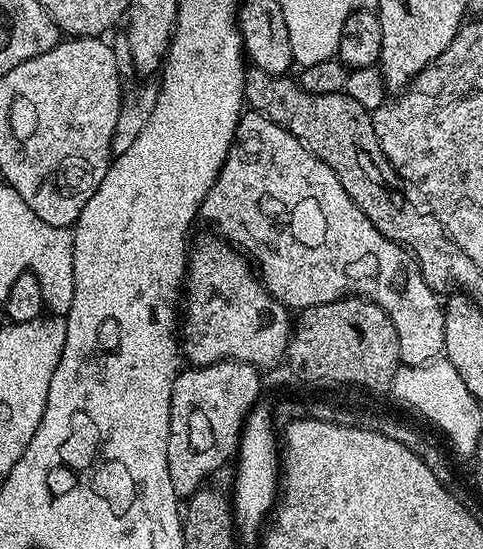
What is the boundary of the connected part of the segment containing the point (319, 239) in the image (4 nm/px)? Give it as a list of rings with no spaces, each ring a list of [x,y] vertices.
[[[246,110],[224,166],[202,203],[201,219],[207,220],[226,240],[254,259],[262,271],[261,287],[279,300],[287,310],[305,310],[324,302],[360,296],[371,300],[396,326],[398,359],[403,365],[426,364],[443,355],[444,304],[439,293],[432,291],[414,256],[401,244],[392,242],[348,198],[348,190],[340,186],[340,178],[327,164],[310,153],[287,128],[281,128],[267,116]]]

